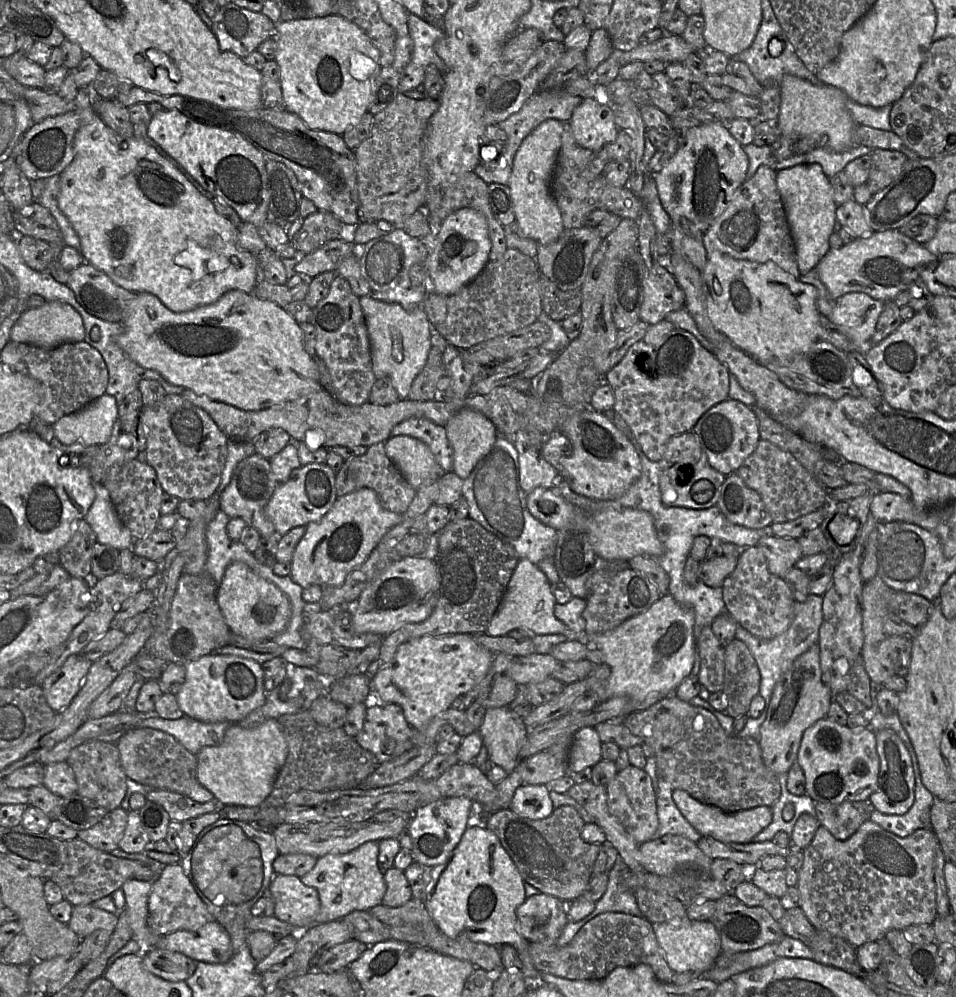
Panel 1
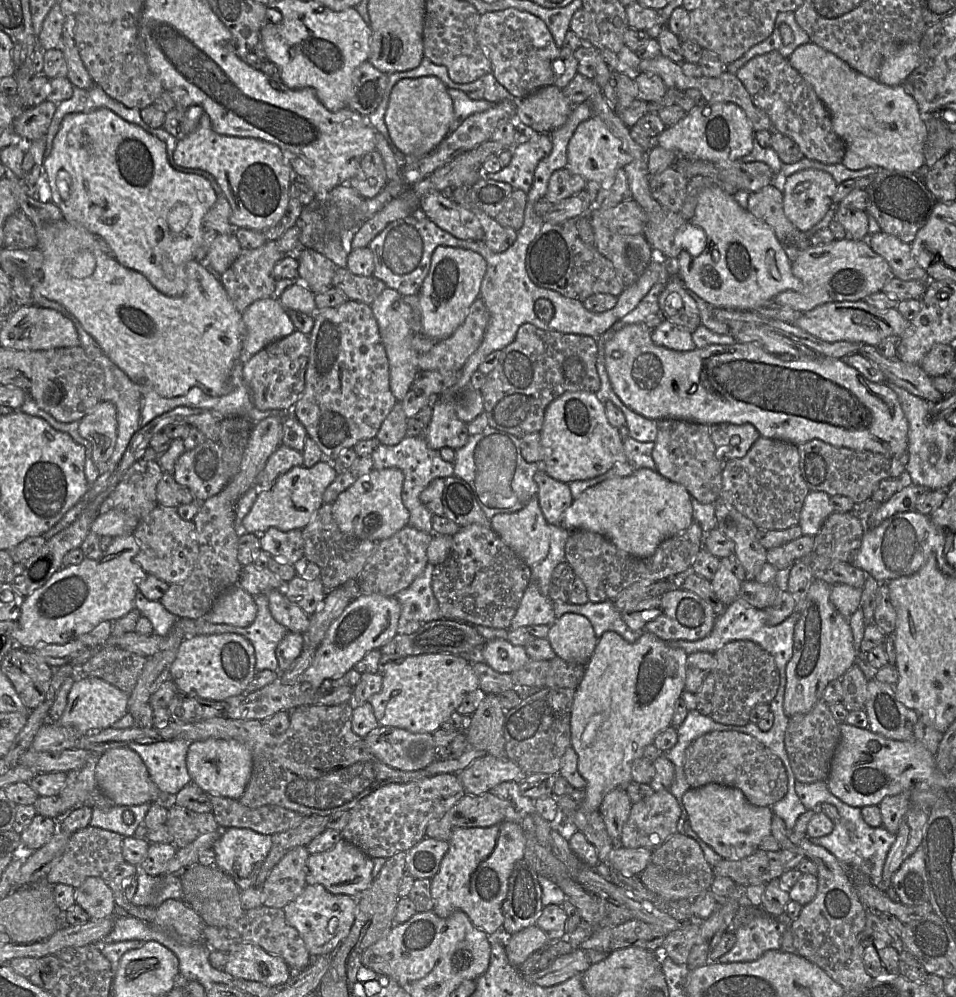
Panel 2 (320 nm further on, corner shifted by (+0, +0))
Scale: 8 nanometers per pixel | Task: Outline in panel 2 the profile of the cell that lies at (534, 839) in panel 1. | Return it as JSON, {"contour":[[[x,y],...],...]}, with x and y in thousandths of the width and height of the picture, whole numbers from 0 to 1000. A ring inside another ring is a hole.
{"contour":[[[708,835],[682,854],[679,867],[667,880],[679,893],[692,901],[725,903],[742,893],[747,877],[731,847],[721,839]]]}

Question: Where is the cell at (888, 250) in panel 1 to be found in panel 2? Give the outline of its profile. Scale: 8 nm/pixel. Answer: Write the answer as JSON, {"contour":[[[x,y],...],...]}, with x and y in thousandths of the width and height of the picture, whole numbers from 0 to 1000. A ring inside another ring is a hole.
{"contour":[[[889,239],[844,248],[827,264],[827,272],[840,284],[840,291],[817,293],[809,302],[836,313],[846,313],[857,306],[868,303],[903,301],[910,295],[921,293],[926,284],[934,278],[930,265],[913,253],[906,241]]]}

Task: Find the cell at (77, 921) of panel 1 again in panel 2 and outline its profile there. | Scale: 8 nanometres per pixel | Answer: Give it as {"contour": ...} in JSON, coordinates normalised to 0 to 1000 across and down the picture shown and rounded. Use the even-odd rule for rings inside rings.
{"contour":[[[92,880],[78,893],[78,906],[91,915],[94,922],[117,919],[121,909],[117,893],[105,880]]]}

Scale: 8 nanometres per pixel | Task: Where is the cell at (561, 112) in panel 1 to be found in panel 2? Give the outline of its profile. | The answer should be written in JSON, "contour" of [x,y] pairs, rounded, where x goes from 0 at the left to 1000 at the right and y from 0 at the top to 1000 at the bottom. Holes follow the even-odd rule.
{"contour":[[[573,133],[556,136],[550,142],[540,145],[531,166],[519,174],[504,174],[502,179],[528,183],[552,195],[563,163],[572,157],[576,150],[577,142]]]}

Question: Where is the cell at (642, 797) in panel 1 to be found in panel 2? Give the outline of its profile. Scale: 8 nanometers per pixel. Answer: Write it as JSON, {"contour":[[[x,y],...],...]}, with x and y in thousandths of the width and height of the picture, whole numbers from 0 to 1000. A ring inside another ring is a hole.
{"contour":[[[699,792],[685,793],[678,800],[661,806],[646,848],[686,852],[708,836],[712,815],[707,800]]]}

